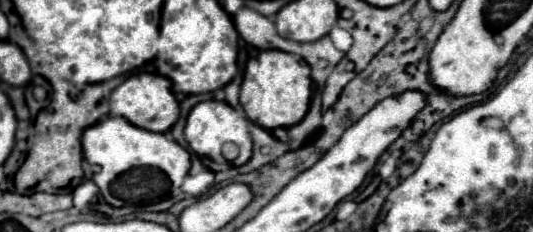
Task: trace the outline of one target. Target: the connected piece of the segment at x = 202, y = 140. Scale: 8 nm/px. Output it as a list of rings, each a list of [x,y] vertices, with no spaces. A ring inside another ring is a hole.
[[[201,101],[197,103],[189,117],[187,117],[187,125],[185,125],[185,139],[189,143],[189,147],[203,159],[211,161],[215,167],[211,167],[213,171],[221,171],[221,169],[229,169],[229,167],[239,167],[243,165],[249,157],[251,157],[251,137],[249,137],[249,120],[246,116],[229,107],[225,101]],[[227,143],[237,145],[239,155],[235,159],[225,159],[223,157],[223,147]]]

